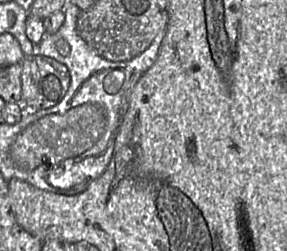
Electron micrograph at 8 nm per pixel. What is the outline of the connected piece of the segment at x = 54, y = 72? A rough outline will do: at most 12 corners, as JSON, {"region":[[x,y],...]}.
{"region":[[41,55],[34,59],[38,93],[26,112],[56,106],[70,85],[65,65]]}

